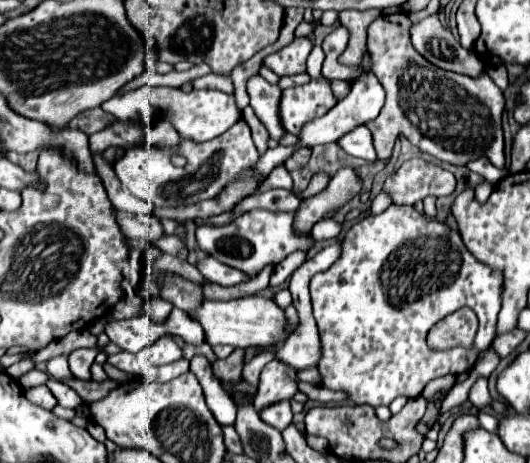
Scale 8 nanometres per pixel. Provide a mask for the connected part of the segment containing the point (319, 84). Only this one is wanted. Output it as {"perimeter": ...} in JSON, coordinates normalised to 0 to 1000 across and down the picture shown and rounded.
{"perimeter":[[[585,171],[585,179],[566,188],[547,188],[532,197],[528,210],[528,266],[540,287],[562,292],[562,279],[592,253],[619,244],[638,214],[626,201],[619,171]]]}

